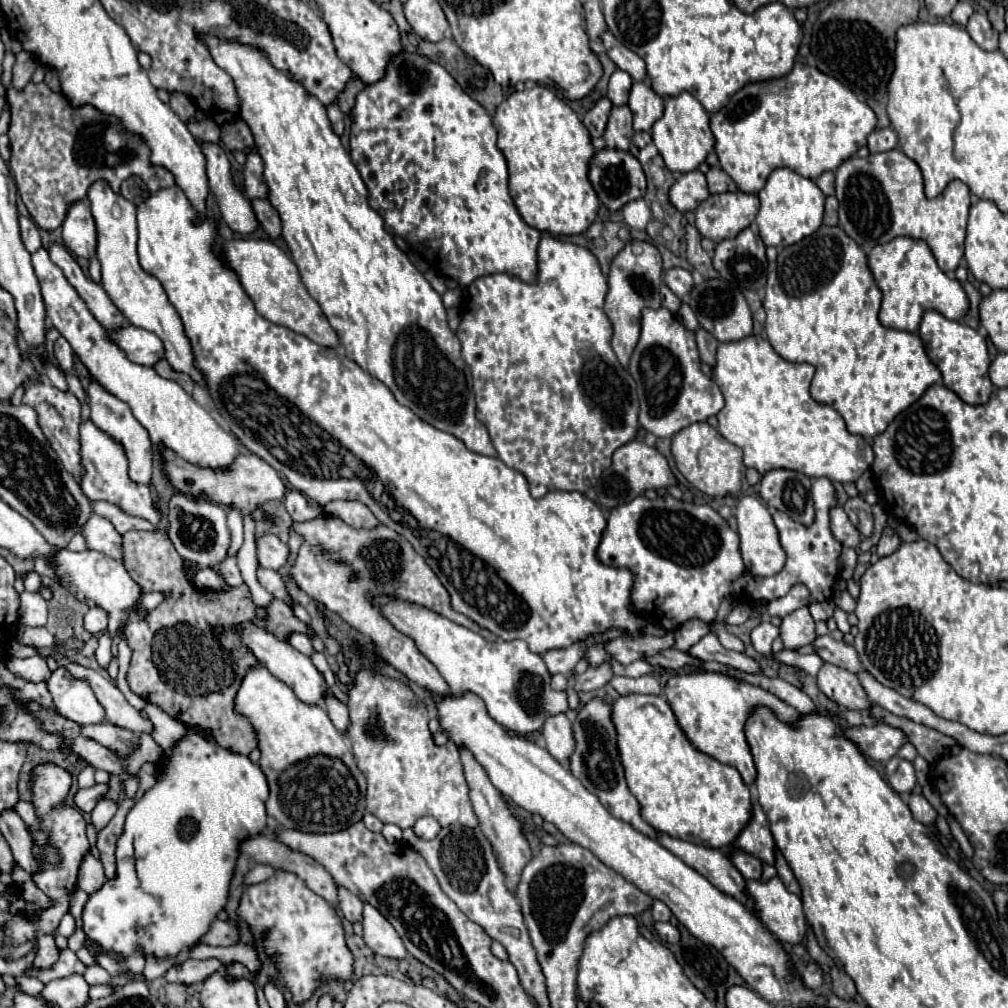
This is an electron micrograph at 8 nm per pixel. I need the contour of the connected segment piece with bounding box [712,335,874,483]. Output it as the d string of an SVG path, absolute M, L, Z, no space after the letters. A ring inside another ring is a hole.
M748 335L734 343L720 343L716 365L712 367L712 379L726 399L724 409L718 413L718 433L738 445L744 453L744 465L754 467L760 475L772 469L790 469L808 477L828 477L838 483L854 483L872 465L872 447L866 439L846 431L846 423L838 411L820 405L810 397L808 387L814 373L816 369L810 363L784 361L760 335Z

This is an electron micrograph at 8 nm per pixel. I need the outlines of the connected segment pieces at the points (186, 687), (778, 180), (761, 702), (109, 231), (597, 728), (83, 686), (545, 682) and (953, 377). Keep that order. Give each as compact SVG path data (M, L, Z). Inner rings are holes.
M164 531L124 533L122 553L124 567L130 573L130 577L140 585L142 595L152 591L164 593L164 601L150 613L146 613L140 607L140 601L132 609L128 609L124 635L132 649L132 661L126 675L130 689L144 701L160 707L170 717L182 721L184 725L200 727L218 745L248 755L252 749L258 747L258 733L244 715L236 713L234 699L244 675L252 667L258 667L260 661L242 643L238 627L242 623L254 623L274 633L282 641L288 641L292 633L312 637L314 629L302 623L292 613L290 605L284 603L282 599L272 599L264 607L266 615L258 617L256 605L250 597L250 589L246 583L242 583L240 587L232 587L230 591L198 589L188 579L182 567L182 557L168 541ZM222 637L228 639L228 647L222 645ZM180 641L182 641L182 657L180 657Z
M782 167L772 171L764 189L758 193L758 197L760 197L760 211L756 215L756 223L766 247L794 245L796 241L802 241L804 237L812 235L822 225L824 199L826 199L824 193L812 179L802 177L792 169Z
M690 673L672 677L664 687L664 695L670 707L674 709L678 725L692 741L692 745L698 751L712 755L714 759L726 765L736 767L746 785L752 785L756 781L756 765L744 733L744 725L748 717L754 713L754 709L768 707L786 725L794 725L802 719L800 711L796 711L770 691L750 683L740 683L722 673Z
M96 181L92 189L88 191L92 215L98 229L98 249L96 257L102 265L102 287L112 299L112 303L120 309L124 319L140 329L148 329L154 335L160 337L164 343L164 359L170 363L170 367L178 373L186 373L192 377L194 383L200 387L206 387L206 377L196 365L196 357L190 345L190 339L184 333L184 325L180 321L180 315L168 301L160 281L156 277L144 273L138 261L138 233L136 233L136 205L126 201L122 195L112 193L104 181Z
M592 699L590 703L586 703L580 711L578 717L574 721L574 737L576 737L576 749L570 757L570 771L574 777L578 777L582 781L582 785L594 793L600 803L618 819L628 821L634 829L638 829L640 833L656 839L658 831L644 821L642 813L640 813L640 803L638 799L628 791L626 781L624 781L624 771L620 765L620 757L618 757L618 749L616 749L616 731L610 719L610 705L606 705L602 699Z
M58 667L58 671L52 673L52 677L48 679L46 685L52 695L54 707L60 715L64 715L80 725L104 721L104 709L96 701L88 683L68 677L68 673L62 667Z
M376 597L374 601L398 631L416 641L416 647L440 671L452 695L460 695L460 691L476 693L484 699L490 717L502 727L520 735L532 735L544 729L548 717L568 711L566 691L550 687L550 673L542 657L530 653L524 641L486 641L478 633L420 605L402 603L392 597Z
M926 311L922 315L918 335L924 343L924 349L926 349L928 357L940 369L944 385L950 391L954 391L964 403L984 405L988 401L992 389L994 389L994 385L988 377L990 357L988 357L986 339L982 335L978 335L978 331L974 331L972 327L968 327L960 321L950 321L944 315L940 315L938 311Z

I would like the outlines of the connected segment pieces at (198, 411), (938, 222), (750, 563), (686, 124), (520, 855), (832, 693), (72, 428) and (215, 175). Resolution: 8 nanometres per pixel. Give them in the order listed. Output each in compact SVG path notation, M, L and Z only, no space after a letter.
M40 247L32 253L32 267L40 281L46 315L60 335L70 343L80 361L88 367L90 375L112 395L130 405L134 417L148 429L152 445L158 443L174 449L182 459L202 467L226 467L238 455L238 445L180 385L162 379L152 367L130 363L124 353L106 339L106 329L92 317L84 301L66 281L64 273L50 261L48 251Z
M900 149L866 159L846 159L836 171L836 199L840 203L840 227L862 247L872 249L900 235L922 239L930 243L930 251L946 275L954 275L964 257L966 221L972 203L968 187L962 181L952 181L938 197L926 199L918 165Z
M750 495L740 497L736 505L736 519L738 519L738 535L740 535L740 553L742 553L746 569L752 575L760 575L760 577L778 573L784 567L786 555L784 555L784 549L780 547L778 531L768 507L756 497L750 497Z
M680 93L666 101L664 115L652 127L652 139L666 167L672 173L688 173L698 169L698 165L704 163L708 151L714 147L714 135L708 125L708 113L690 93Z
M462 749L460 751L460 757L462 757L462 763L464 763L464 775L466 775L466 783L470 787L470 801L472 801L472 807L474 807L474 813L478 817L478 823L480 823L480 831L486 835L486 839L492 843L494 847L494 853L498 857L498 865L506 877L506 887L510 893L514 893L518 889L518 883L520 883L520 875L522 875L522 869L528 865L528 861L532 859L532 853L530 853L530 845L522 833L522 823L510 813L506 801L502 799L502 795L494 789L494 785L490 783L486 771L478 765L478 761L466 751Z
M824 663L816 679L818 679L820 691L832 701L836 701L840 707L864 711L870 705L868 695L864 693L858 677L848 669L842 669L832 663Z
M34 383L28 385L22 397L24 405L30 405L36 413L38 413L38 425L42 429L42 433L46 435L50 447L56 451L56 455L60 457L62 465L66 471L70 471L74 477L82 475L80 469L80 445L78 445L78 425L80 425L80 401L70 393L70 391L60 391L50 383Z
M212 143L202 145L202 151L206 155L208 185L210 191L216 195L224 223L236 233L242 235L254 233L260 227L260 223L256 219L250 199L246 199L244 193L240 193L232 181L226 151L220 145L212 145Z

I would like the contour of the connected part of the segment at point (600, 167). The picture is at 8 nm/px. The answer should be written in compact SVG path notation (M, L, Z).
M600 149L590 161L588 177L590 177L590 183L592 183L598 199L608 209L622 209L628 201L634 201L636 197L644 197L644 193L646 193L646 177L644 177L642 165L628 151Z

